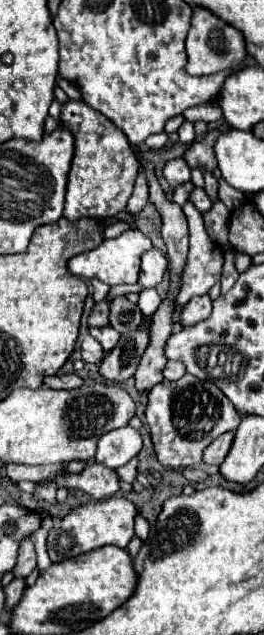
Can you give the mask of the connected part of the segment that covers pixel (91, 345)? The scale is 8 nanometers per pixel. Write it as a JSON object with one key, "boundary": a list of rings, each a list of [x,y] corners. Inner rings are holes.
{"boundary":[[[90,334],[84,336],[82,340],[82,360],[90,364],[98,364],[104,358],[104,350],[98,340],[94,340]]]}

